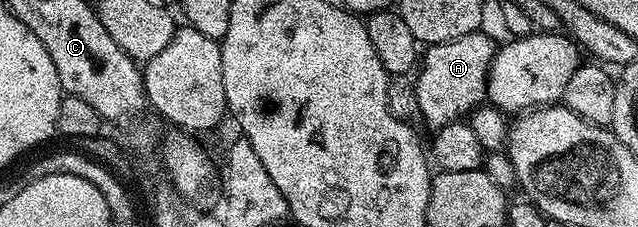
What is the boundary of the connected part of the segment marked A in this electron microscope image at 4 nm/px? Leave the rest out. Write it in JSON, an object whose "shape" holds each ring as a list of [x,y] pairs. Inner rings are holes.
{"shape":[[[480,29],[453,41],[433,43],[422,52],[414,76],[415,88],[422,122],[427,122],[432,129],[462,120],[487,99],[487,78],[495,59],[497,43],[485,32]]]}

